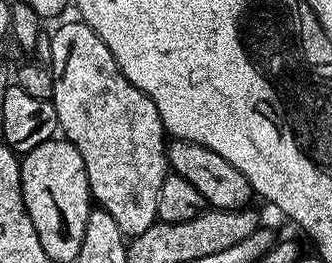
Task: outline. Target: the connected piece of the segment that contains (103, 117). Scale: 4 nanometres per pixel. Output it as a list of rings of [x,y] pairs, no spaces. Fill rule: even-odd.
[[[74,19],[75,21],[67,21],[64,25],[59,25],[55,29],[55,34],[51,37],[51,63],[49,62],[49,70],[52,78],[55,80],[53,83],[53,104],[57,111],[57,119],[59,120],[59,129],[61,130],[62,136],[73,143],[73,147],[77,147],[77,151],[81,151],[81,159],[85,163],[85,171],[87,172],[87,178],[89,179],[89,187],[91,188],[91,196],[96,206],[102,207],[105,211],[109,211],[109,215],[113,215],[113,219],[117,219],[117,227],[121,227],[121,231],[128,238],[136,237],[141,235],[141,231],[145,231],[151,225],[156,224],[157,221],[157,194],[161,192],[161,183],[167,178],[169,172],[169,166],[167,163],[167,147],[169,144],[168,138],[165,136],[165,130],[163,128],[163,117],[157,115],[157,107],[154,101],[151,100],[147,94],[139,90],[138,85],[129,83],[129,79],[125,79],[125,75],[121,71],[121,67],[117,67],[117,59],[113,59],[113,51],[109,51],[109,47],[105,47],[105,43],[101,39],[101,35],[97,35],[97,31],[93,31],[93,27],[86,25],[82,19]]]

